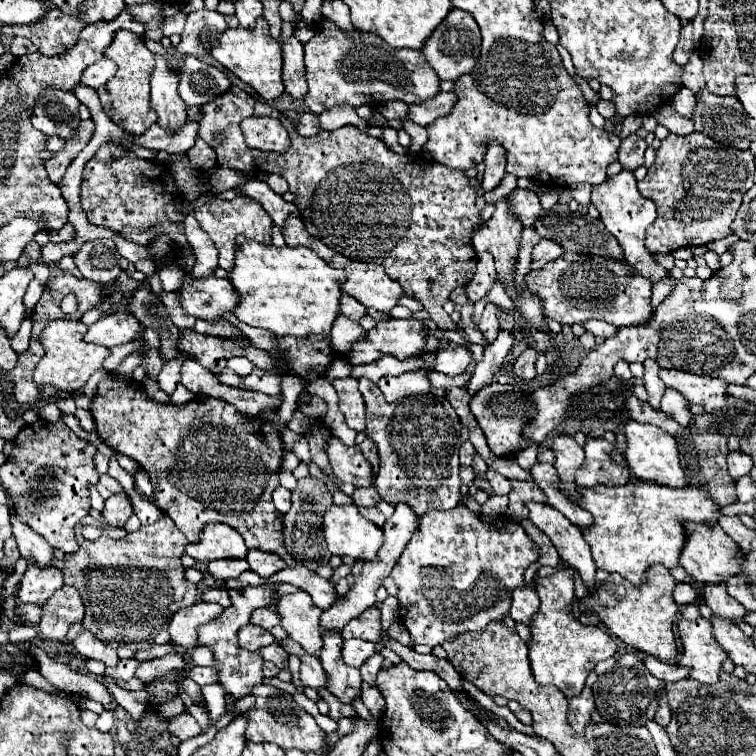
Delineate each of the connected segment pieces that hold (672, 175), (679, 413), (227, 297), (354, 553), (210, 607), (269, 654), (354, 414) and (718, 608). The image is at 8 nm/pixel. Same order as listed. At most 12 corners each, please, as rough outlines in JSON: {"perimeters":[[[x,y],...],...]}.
{"perimeters":[[[668,134],[638,182],[652,254],[732,234],[754,156]],[[666,388],[660,410],[682,426],[692,422],[690,402]],[[184,278],[182,308],[206,322],[232,314],[228,278]],[[354,504],[332,506],[322,532],[334,556],[374,560],[384,540]],[[196,602],[172,616],[170,640],[198,646],[198,628],[216,620],[220,604]],[[278,642],[264,648],[264,660],[288,670],[288,654]],[[336,378],[340,412],[356,432],[364,430],[364,400],[356,378]],[[706,584],[704,600],[720,620],[736,624],[746,608],[724,584]]]}

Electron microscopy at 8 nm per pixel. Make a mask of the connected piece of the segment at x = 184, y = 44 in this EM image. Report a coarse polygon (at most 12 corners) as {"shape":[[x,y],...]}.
{"shape":[[190,12],[178,54],[208,54],[228,24],[220,12]]}

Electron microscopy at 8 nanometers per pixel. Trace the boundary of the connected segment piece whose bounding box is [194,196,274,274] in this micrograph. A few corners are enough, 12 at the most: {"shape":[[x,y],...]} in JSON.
{"shape":[[216,198],[194,216],[234,268],[236,238],[272,244],[274,222],[254,198]]}

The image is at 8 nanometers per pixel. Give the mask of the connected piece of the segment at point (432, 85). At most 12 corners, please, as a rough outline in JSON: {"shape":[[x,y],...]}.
{"shape":[[324,20],[304,44],[306,106],[420,104],[422,52]]}

